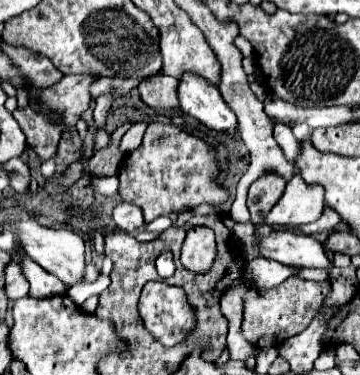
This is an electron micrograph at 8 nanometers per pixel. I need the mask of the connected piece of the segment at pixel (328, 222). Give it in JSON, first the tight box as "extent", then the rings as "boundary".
{"extent":[297,206,341,234],"boundary":[[[325,206],[325,212],[323,212],[323,216],[317,222],[297,226],[297,230],[303,232],[303,234],[319,234],[319,232],[325,232],[325,230],[333,230],[339,222],[341,222],[341,218],[335,214],[335,210]]]}

